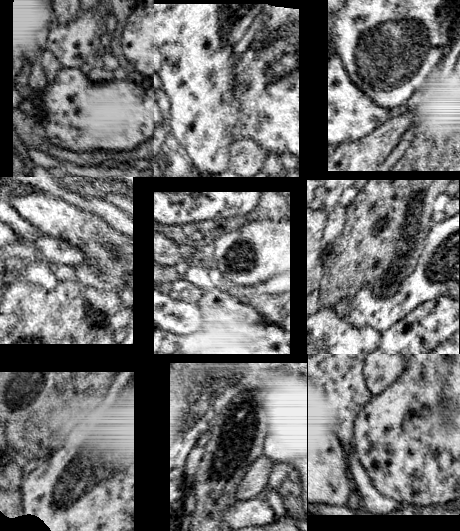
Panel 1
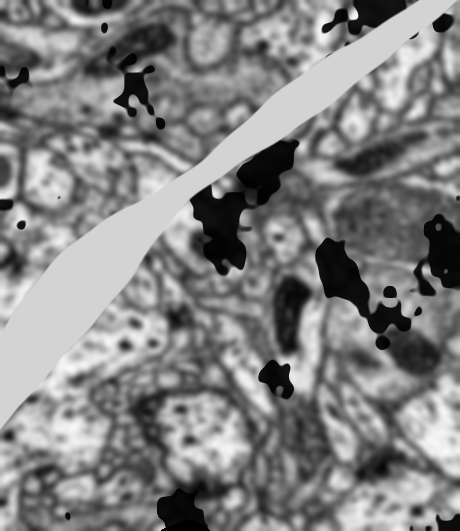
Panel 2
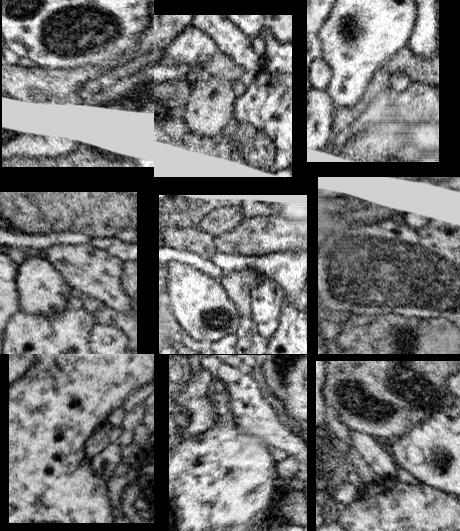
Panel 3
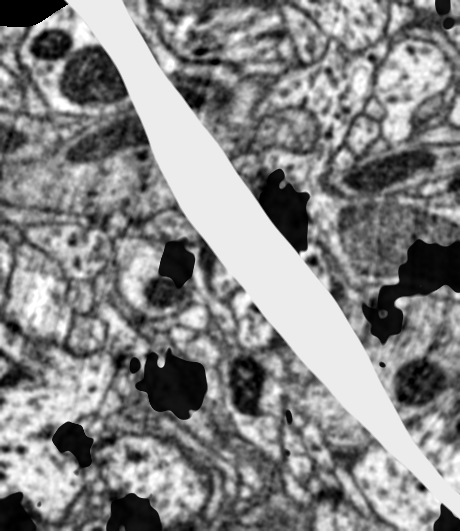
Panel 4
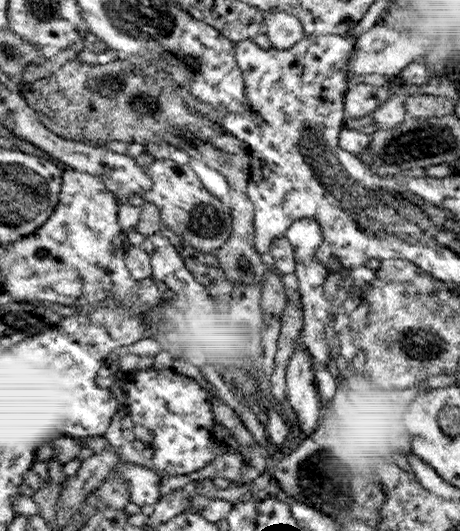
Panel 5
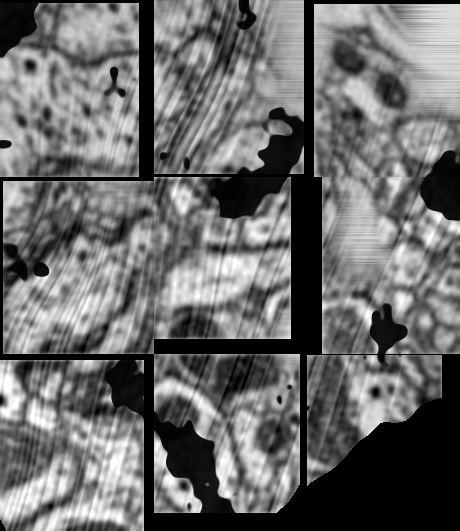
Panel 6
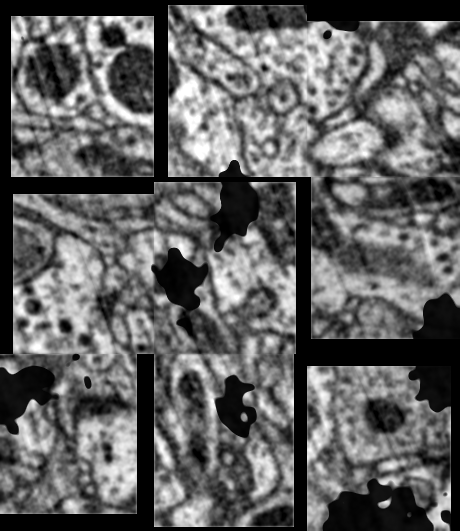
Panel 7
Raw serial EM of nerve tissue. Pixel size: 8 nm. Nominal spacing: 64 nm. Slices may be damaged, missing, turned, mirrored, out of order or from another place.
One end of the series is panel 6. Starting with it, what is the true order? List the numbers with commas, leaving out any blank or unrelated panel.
6, 3, 2, 4, 1, 5, 7

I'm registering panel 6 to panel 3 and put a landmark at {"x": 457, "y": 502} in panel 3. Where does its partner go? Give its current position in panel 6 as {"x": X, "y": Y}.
{"x": 135, "y": 484}

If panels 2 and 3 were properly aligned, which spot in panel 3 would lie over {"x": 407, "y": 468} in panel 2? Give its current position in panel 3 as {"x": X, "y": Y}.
{"x": 405, "y": 492}

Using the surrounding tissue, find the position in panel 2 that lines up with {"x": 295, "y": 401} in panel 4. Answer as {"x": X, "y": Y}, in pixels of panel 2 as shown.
{"x": 329, "y": 328}

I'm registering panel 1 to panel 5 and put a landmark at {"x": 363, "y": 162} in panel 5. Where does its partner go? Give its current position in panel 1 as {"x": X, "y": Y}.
{"x": 246, "y": 399}

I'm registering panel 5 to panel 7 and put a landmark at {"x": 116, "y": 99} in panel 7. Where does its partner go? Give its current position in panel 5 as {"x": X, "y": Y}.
{"x": 114, "y": 32}

